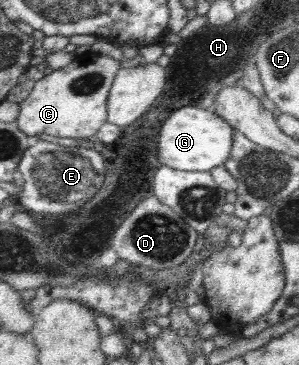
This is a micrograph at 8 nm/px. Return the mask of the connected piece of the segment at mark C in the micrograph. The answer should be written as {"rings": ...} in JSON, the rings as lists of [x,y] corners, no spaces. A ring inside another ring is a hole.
{"rings":[[[103,54],[76,56],[70,65],[53,71],[38,81],[27,99],[19,104],[19,130],[28,137],[55,135],[56,137],[89,138],[107,122],[107,99],[120,62]]]}

